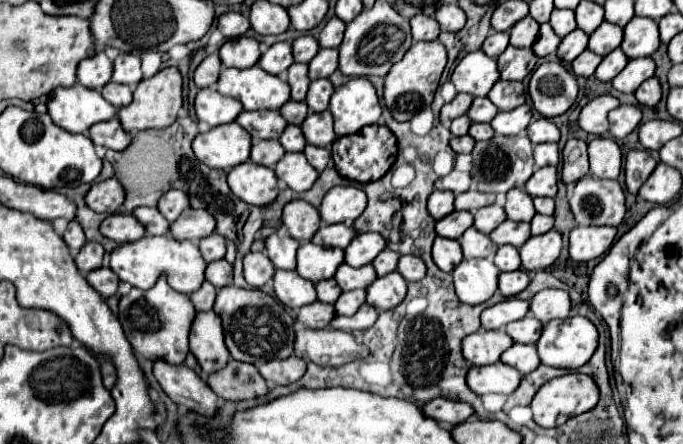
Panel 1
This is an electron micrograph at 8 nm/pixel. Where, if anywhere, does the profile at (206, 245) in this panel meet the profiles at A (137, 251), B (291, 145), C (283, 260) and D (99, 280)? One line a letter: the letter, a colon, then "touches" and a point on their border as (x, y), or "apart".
A: touches (201, 253)
B: apart
C: apart
D: apart

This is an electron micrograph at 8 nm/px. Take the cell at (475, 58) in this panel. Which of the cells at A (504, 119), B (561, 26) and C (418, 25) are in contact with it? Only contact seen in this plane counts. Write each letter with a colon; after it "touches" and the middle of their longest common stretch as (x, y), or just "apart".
A: apart
B: apart
C: apart

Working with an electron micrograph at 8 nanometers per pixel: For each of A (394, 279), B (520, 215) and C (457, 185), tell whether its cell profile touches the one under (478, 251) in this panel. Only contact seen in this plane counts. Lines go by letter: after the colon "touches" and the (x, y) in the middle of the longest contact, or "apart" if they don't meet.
A: apart
B: apart
C: apart

